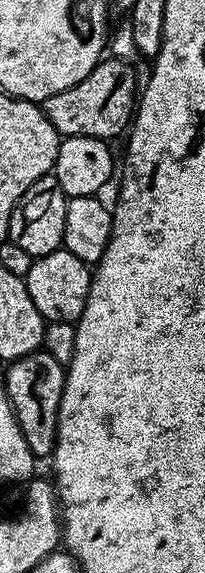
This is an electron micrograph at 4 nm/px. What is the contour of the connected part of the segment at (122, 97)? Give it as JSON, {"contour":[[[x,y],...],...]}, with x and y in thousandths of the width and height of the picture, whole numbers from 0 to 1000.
{"contour":[[[493,103],[483,112],[400,136],[341,157],[302,157],[302,164],[263,164],[205,178],[224,206],[288,230],[298,239],[415,237],[532,248],[561,237],[600,239],[629,229],[673,187],[673,148],[663,129],[639,110],[605,105]]]}

